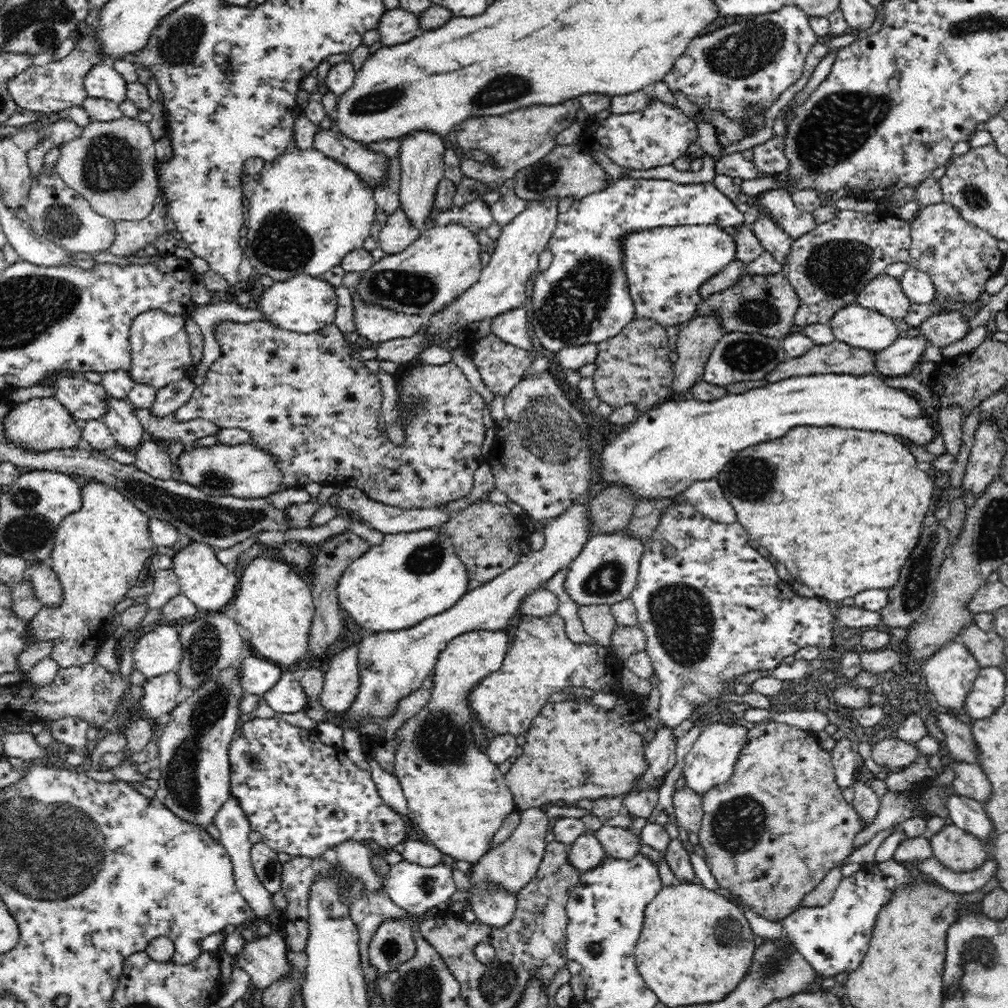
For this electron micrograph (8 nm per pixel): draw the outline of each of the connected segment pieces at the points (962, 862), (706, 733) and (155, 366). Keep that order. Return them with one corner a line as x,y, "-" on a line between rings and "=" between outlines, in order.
946,825
930,838
933,857
954,872
980,868
988,859
986,844
956,825
=
730,721
728,723
713,723
702,728
702,734
692,744
692,749
684,758
683,776
686,787
694,793
703,796
712,788
726,783
734,772
734,763
738,758
744,742
747,741
747,730
=
158,309
138,313
131,321
129,341
131,346
129,373
136,383
151,384
159,389
171,382
189,377
195,367
190,357
190,341
182,315
171,315

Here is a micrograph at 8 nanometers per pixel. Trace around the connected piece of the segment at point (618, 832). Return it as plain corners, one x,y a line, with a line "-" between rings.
603,825
593,833
600,841
607,857
632,858
636,853
640,853
640,838
629,829

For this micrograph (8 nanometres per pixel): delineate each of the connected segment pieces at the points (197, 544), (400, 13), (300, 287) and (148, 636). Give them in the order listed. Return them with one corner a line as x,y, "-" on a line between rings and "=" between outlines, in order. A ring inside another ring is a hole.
192,541
184,546
172,559
172,570
178,577
181,593
199,608
202,613
224,611
226,604
234,596
238,584
238,573
231,573
226,565
216,557
217,550
205,541
=
400,7
388,10
377,26
382,46
390,46
413,40
421,34
418,15
=
298,274
290,280
275,282
261,294
256,308
264,313
264,320
287,331
312,334
334,323
338,311
337,287
322,278
=
158,624
148,628
148,632
137,640
131,649
133,656
133,670
142,672
147,679
165,675
169,672
177,672
183,657
182,643
179,639
179,631
170,624

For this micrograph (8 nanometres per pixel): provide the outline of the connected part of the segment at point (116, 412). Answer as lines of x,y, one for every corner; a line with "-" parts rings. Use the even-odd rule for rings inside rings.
109,399
109,412
102,419
124,451
136,451
145,439
143,426
128,400

